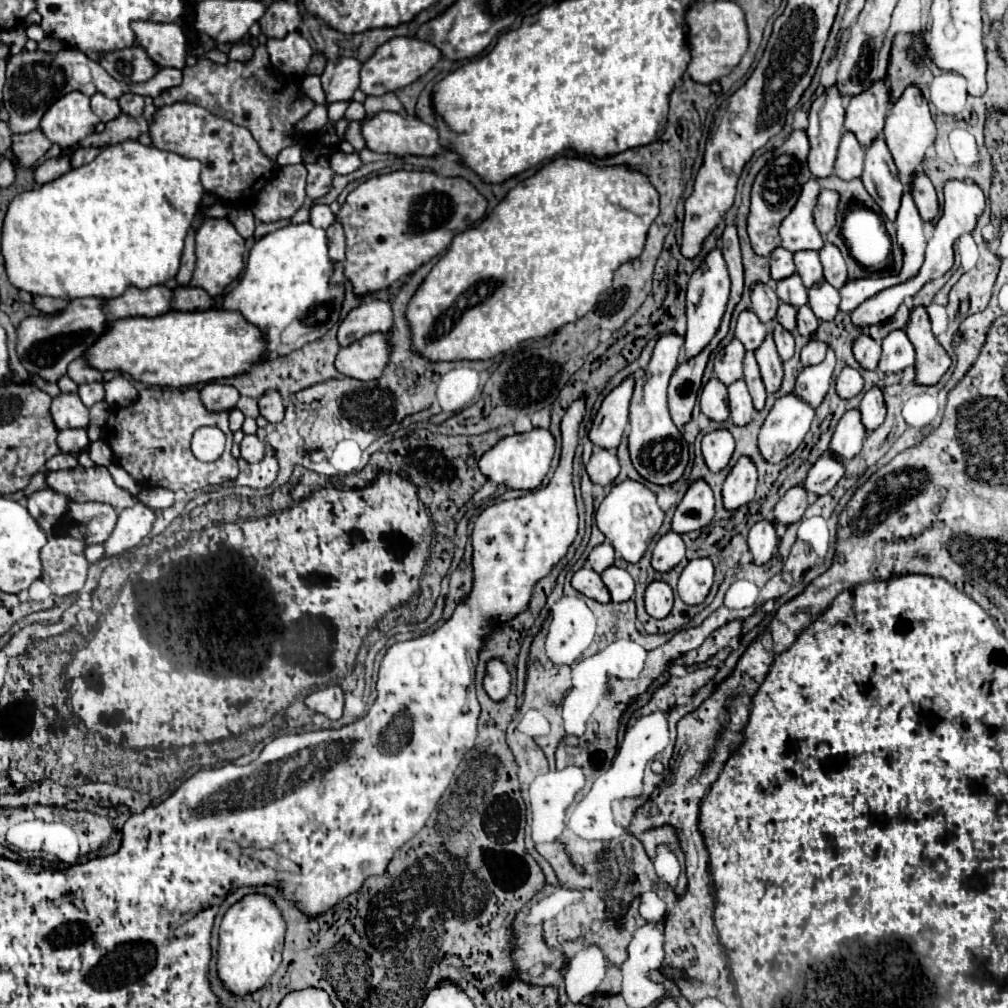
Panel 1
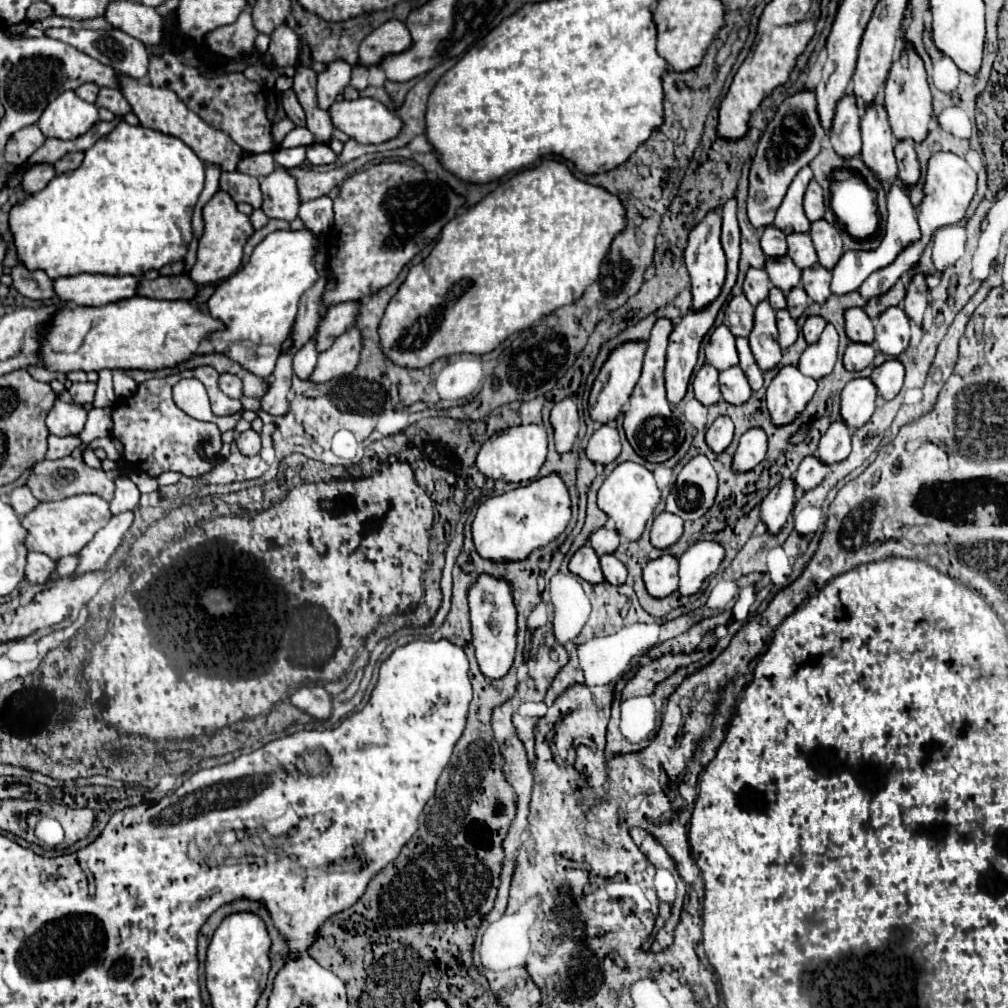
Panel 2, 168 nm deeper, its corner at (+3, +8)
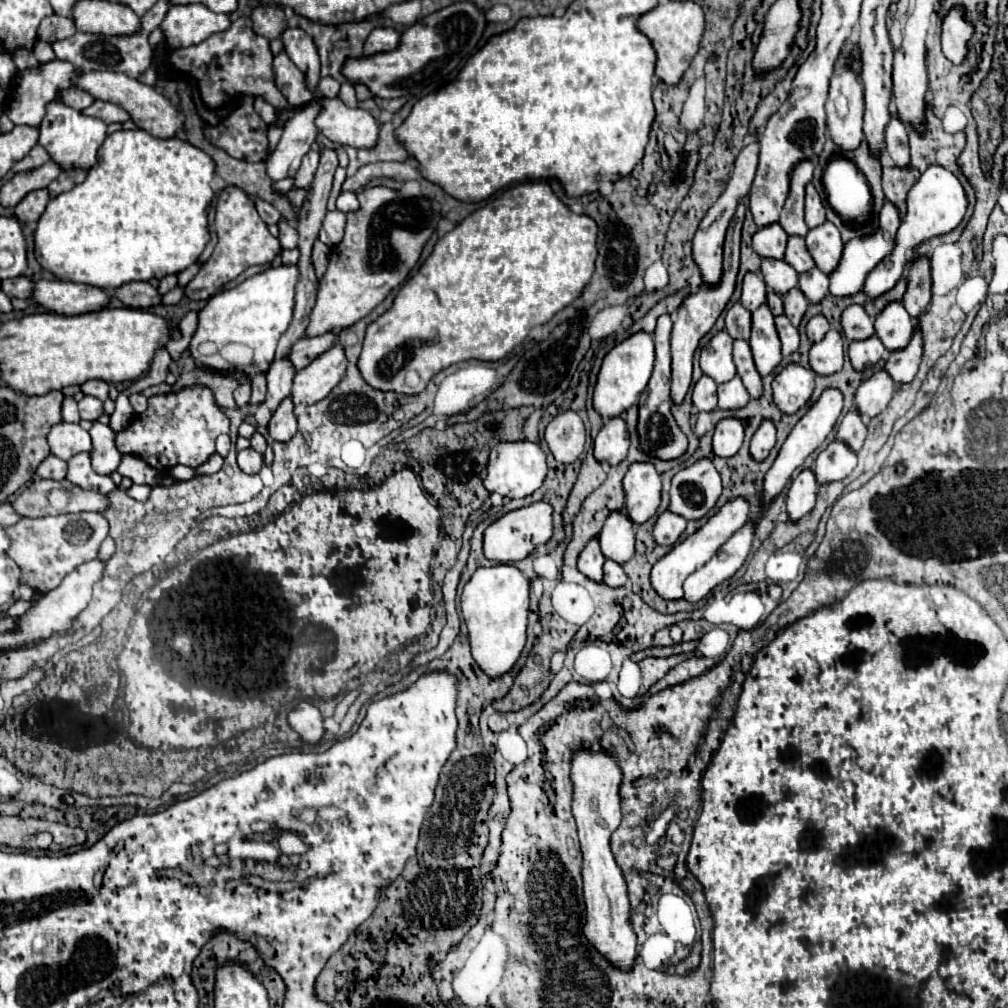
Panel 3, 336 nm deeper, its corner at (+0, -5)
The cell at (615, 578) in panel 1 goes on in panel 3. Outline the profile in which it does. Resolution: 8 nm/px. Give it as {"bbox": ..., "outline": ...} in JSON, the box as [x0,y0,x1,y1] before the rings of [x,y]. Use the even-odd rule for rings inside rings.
{"bbox":[603,559,627,587],"outline":[[[607,559],[605,561],[605,565],[603,565],[603,581],[609,585],[609,587],[623,587],[623,585],[627,585],[627,575],[625,575],[625,571],[623,571],[623,567],[619,565],[619,563],[615,563],[615,561],[611,561],[611,559]]]}

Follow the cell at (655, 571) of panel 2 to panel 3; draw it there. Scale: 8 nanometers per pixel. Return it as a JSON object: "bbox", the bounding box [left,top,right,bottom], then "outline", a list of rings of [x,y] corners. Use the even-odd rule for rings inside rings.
{"bbox":[651,497,749,599],"outline":[[[735,497],[729,499],[713,517],[707,519],[707,523],[697,529],[693,535],[685,537],[681,543],[673,545],[673,549],[663,555],[651,571],[651,583],[655,587],[655,591],[663,597],[663,599],[681,599],[683,597],[683,581],[687,575],[691,575],[693,571],[697,571],[699,567],[703,567],[705,563],[709,563],[709,559],[717,553],[717,549],[737,531],[741,529],[749,519],[749,501],[745,497]]]}

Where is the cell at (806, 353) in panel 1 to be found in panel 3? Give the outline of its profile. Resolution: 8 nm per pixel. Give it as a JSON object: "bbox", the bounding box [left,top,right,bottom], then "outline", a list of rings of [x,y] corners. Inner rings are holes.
{"bbox":[807,315,829,343],"outline":[[[815,315],[809,319],[807,323],[807,337],[815,343],[815,341],[821,341],[823,335],[829,331],[829,323],[823,315]]]}

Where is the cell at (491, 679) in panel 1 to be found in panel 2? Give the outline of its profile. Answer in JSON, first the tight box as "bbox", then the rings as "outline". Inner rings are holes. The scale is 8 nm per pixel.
{"bbox":[468,574,516,680],"outline":[[[482,574],[468,590],[470,602],[470,622],[472,622],[472,644],[476,648],[476,658],[482,674],[490,680],[504,678],[512,668],[516,650],[516,608],[512,604],[510,584]]]}

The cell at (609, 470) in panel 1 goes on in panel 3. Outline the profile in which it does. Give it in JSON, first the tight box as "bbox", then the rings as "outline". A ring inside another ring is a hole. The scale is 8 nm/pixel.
{"bbox":[595,417,629,465],"outline":[[[621,417],[607,419],[595,437],[597,461],[607,461],[609,465],[617,465],[625,459],[627,449],[629,449],[627,423]]]}

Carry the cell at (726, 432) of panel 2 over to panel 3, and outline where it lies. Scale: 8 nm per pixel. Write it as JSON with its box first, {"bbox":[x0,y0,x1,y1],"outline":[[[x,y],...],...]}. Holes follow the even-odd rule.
{"bbox":[713,419,745,457],"outline":[[[721,419],[713,433],[713,451],[719,457],[733,457],[743,443],[745,427],[739,419]]]}

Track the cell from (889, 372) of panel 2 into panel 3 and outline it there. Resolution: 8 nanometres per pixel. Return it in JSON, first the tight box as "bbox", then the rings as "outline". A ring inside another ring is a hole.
{"bbox":[885,327,923,385],"outline":[[[915,327],[915,335],[911,337],[911,343],[903,347],[903,351],[891,351],[885,369],[893,377],[893,381],[901,385],[915,377],[921,357],[923,357],[923,337],[921,337],[921,329]]]}

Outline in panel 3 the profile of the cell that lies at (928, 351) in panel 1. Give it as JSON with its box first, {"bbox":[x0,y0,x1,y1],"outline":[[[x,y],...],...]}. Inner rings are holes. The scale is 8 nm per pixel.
{"bbox":[903,257,931,319],"outline":[[[917,257],[907,275],[907,291],[903,295],[903,307],[907,313],[917,319],[931,301],[931,267],[927,257]]]}

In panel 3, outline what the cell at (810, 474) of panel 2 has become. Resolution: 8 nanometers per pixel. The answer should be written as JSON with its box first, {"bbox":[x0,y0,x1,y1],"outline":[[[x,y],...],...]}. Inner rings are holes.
{"bbox":[815,439,857,483],"outline":[[[835,439],[819,453],[815,459],[815,475],[819,483],[829,483],[829,481],[841,481],[845,479],[857,465],[857,455],[847,447],[847,443]]]}

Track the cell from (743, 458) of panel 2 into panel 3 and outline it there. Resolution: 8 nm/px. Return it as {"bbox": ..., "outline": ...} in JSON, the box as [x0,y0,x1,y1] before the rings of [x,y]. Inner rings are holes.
{"bbox":[751,419,775,461],"outline":[[[765,419],[751,439],[751,455],[757,461],[763,461],[773,449],[773,445],[775,445],[775,423],[771,419]]]}

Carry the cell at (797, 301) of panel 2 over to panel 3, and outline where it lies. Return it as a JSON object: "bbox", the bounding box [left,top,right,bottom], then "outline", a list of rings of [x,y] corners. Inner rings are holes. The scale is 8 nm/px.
{"bbox":[783,287,809,327],"outline":[[[793,287],[787,295],[783,295],[785,315],[787,315],[787,319],[789,319],[795,327],[799,327],[799,321],[801,321],[803,313],[805,313],[807,305],[809,305],[809,299],[807,299],[797,287]]]}

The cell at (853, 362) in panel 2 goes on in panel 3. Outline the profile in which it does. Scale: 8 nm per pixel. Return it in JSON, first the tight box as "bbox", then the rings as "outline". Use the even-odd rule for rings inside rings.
{"bbox":[849,335,885,371],"outline":[[[871,335],[871,339],[851,341],[849,345],[849,357],[857,371],[863,371],[865,367],[873,367],[883,355],[885,355],[885,347],[877,335]]]}

